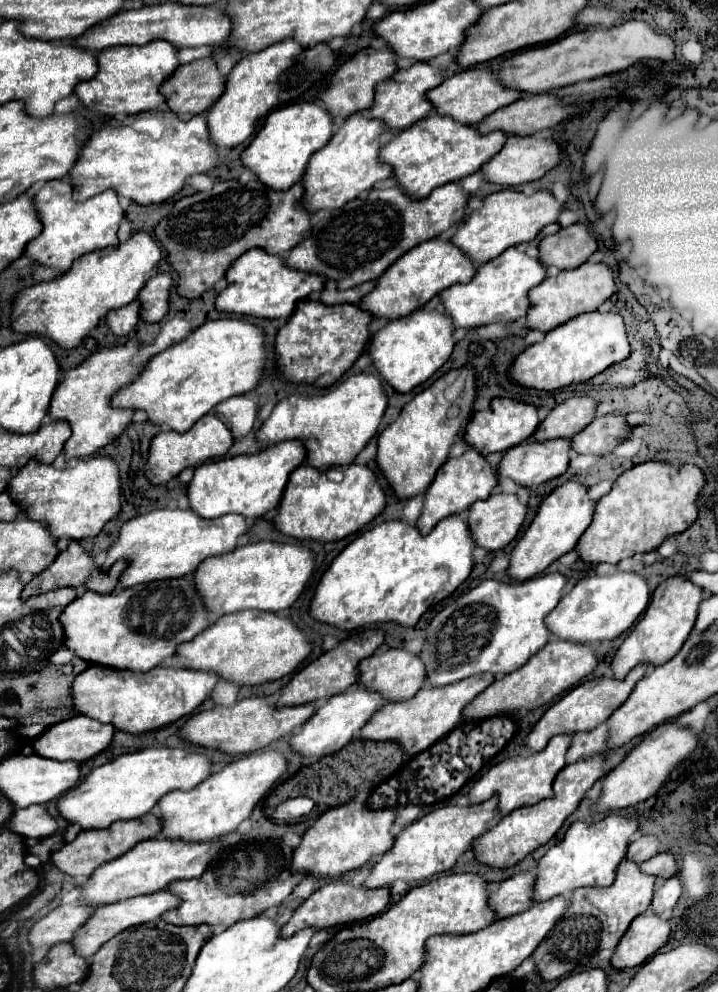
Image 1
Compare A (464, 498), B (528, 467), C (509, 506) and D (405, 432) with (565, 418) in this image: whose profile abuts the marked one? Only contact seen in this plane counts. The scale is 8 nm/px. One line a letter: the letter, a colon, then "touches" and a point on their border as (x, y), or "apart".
A: apart
B: touches (550, 439)
C: apart
D: apart

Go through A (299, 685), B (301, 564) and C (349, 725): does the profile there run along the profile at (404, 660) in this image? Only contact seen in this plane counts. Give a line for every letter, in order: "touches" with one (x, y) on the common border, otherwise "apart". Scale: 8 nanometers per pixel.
A: touches (359, 667)
B: apart
C: touches (375, 690)

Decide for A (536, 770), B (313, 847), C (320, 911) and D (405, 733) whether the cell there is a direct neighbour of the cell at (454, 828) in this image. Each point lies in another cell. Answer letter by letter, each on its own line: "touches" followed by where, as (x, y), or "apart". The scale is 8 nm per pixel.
A: touches (487, 799)
B: touches (390, 848)
C: touches (375, 887)
D: apart

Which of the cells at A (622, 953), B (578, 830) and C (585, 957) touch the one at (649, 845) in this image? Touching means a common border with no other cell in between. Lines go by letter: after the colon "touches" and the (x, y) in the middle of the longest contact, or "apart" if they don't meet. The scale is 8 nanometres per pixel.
A: apart
B: touches (626, 850)
C: touches (632, 860)

